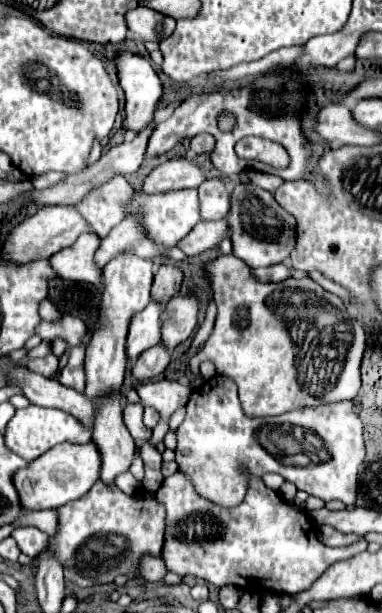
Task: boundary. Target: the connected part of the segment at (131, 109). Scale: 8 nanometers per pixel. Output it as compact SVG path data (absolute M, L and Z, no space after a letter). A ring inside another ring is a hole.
M120 52L116 56L118 82L126 94L126 122L124 128L140 132L152 118L156 104L162 96L162 82L152 64L132 52Z

